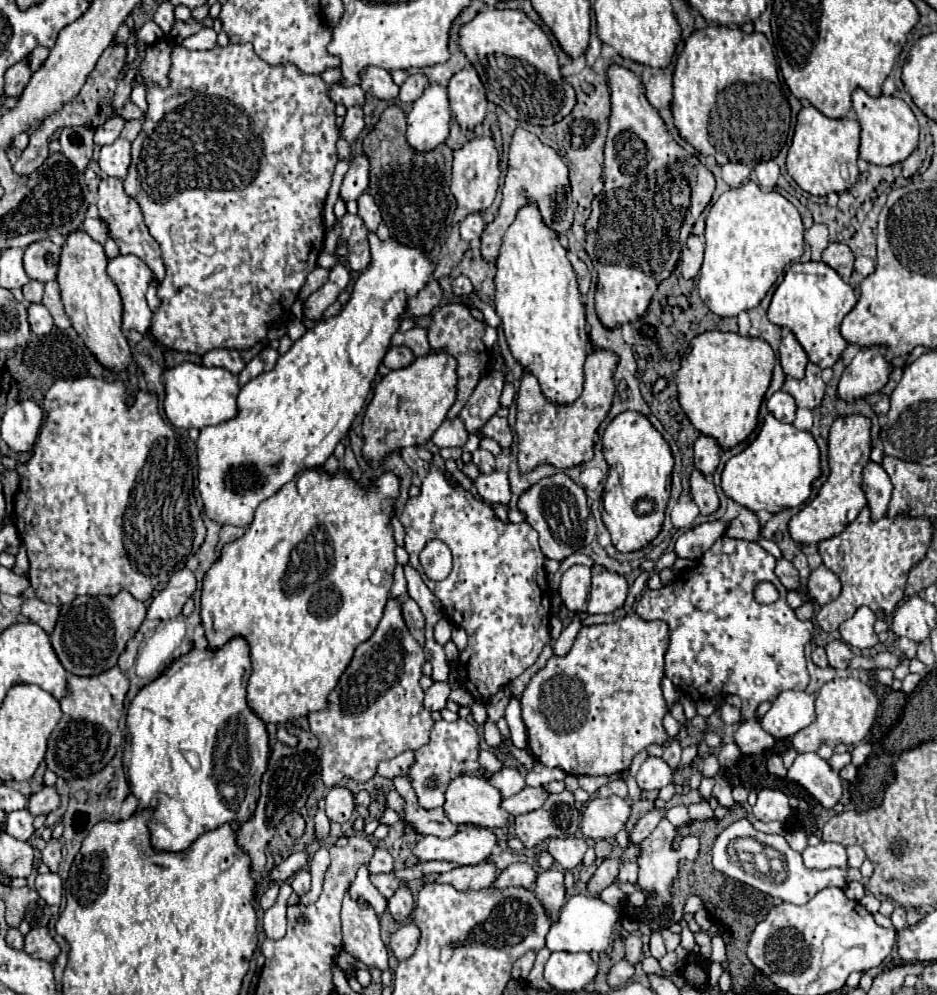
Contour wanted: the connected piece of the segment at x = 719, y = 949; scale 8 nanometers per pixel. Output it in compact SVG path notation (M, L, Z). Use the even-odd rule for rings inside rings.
M721 937L713 939L713 955L711 955L711 959L715 963L719 963L725 973L729 973L729 961L727 961L727 955L725 955L725 941Z

